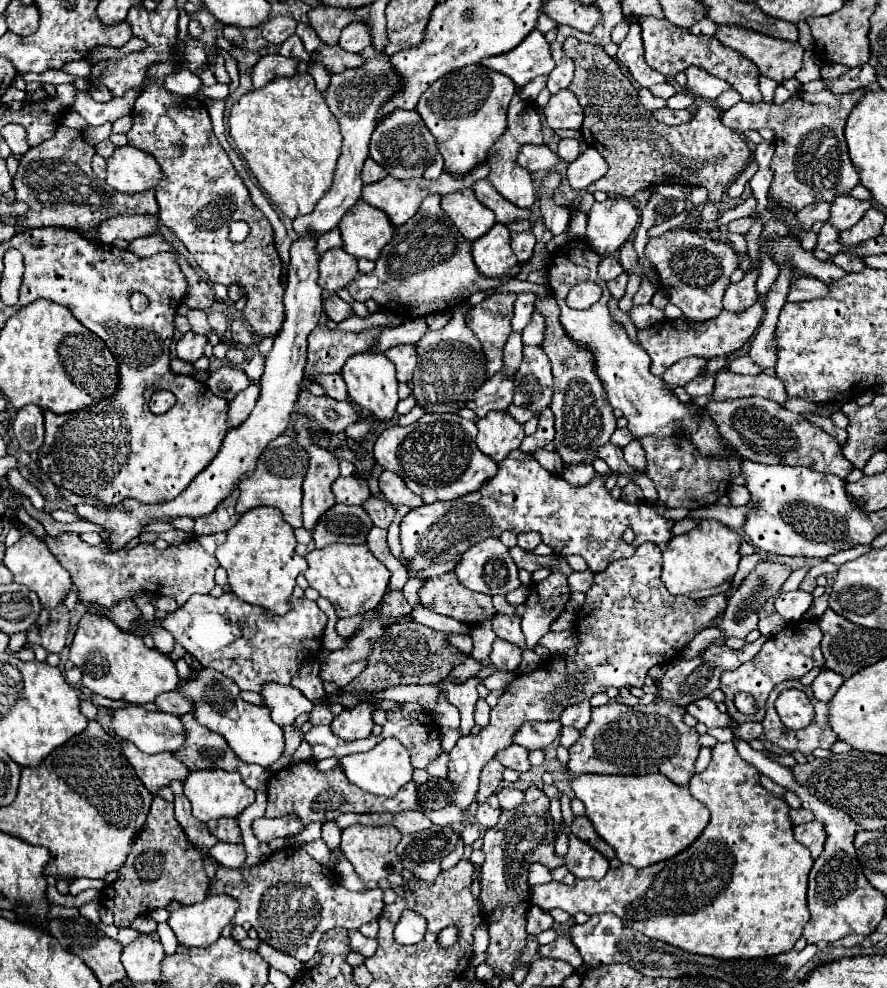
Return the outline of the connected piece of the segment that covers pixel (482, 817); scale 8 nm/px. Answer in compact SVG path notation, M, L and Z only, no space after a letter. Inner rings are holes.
M479 805L479 809L477 809L477 813L475 813L475 817L477 817L477 821L485 827L485 829L489 829L489 827L495 827L497 825L497 821L499 821L499 809L493 809L493 807L489 807L489 805Z

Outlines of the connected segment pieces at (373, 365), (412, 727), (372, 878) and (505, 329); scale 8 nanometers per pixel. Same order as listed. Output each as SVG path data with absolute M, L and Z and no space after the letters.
M357 353L351 359L345 361L343 369L341 369L343 381L347 383L349 389L349 397L353 403L357 403L363 409L369 409L375 419L387 421L393 417L395 407L397 407L397 377L395 377L395 365L391 361L387 361L387 357L383 353Z
M405 703L401 709L389 711L379 737L395 737L401 741L409 749L411 763L417 769L427 769L427 765L441 753L439 729L429 713L417 703Z
M351 825L343 829L341 835L341 851L345 857L353 863L355 873L365 883L379 883L381 879L387 879L389 875L401 873L403 865L399 861L399 855L395 851L397 843L401 839L401 833L395 827L365 827L365 825Z
M495 293L483 303L471 307L467 315L467 327L483 343L487 357L487 375L495 375L503 367L503 345L511 335L515 293Z

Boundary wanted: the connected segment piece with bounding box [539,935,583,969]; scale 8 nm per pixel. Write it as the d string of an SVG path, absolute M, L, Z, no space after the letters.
M559 935L553 943L543 945L543 947L539 949L539 955L543 955L543 957L555 957L555 959L567 961L567 963L571 963L575 969L579 969L581 963L583 963L581 953L573 947L571 939L565 937L565 935Z

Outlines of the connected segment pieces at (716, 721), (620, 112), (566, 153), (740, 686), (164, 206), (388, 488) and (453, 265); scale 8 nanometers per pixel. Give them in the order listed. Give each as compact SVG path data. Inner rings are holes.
M703 697L687 705L687 713L691 713L697 721L705 723L707 727L729 727L731 723L731 717L727 713L721 713L709 697Z
M567 37L563 51L575 63L575 79L569 89L577 95L585 113L581 135L609 165L603 179L587 189L589 193L605 191L629 199L635 191L659 183L699 185L709 191L709 201L715 203L723 199L725 187L751 163L753 153L747 141L721 123L721 111L711 101L697 99L695 117L687 125L663 125L639 103L637 91L631 91L631 81L601 47Z
M561 139L557 153L561 155L561 159L575 159L575 139Z
M801 619L799 623L789 623L785 627L785 631L779 631L777 635L769 637L761 651L747 663L743 663L739 669L735 671L727 671L723 673L721 677L721 689L725 693L725 705L727 705L727 713L739 721L739 723L745 723L745 721L763 721L765 717L765 703L767 703L767 697L769 693L773 691L773 687L781 681L787 681L787 679L799 679L803 677L807 671L811 671L813 667L821 667L825 665L825 659L821 655L821 629L817 625L817 621L811 621L811 619ZM739 691L745 691L745 693L751 693L751 697L755 699L755 705L757 705L757 713L753 715L743 715L737 707L735 707L735 695Z
M171 57L171 61L163 61L163 65L151 65L151 69L147 69L149 87L143 89L143 93L137 97L137 101L133 105L133 113L131 113L133 127L127 131L129 145L153 155L155 161L163 169L165 179L155 187L161 223L165 227L169 227L173 231L173 235L187 247L187 251L193 255L197 265L205 271L209 281L223 283L223 285L239 283L247 297L247 305L245 305L243 313L247 317L251 331L261 337L267 337L267 335L275 337L281 327L281 321L283 321L283 287L281 287L281 257L273 243L273 229L271 229L267 217L253 205L243 179L237 175L227 153L219 145L219 141L213 133L213 127L211 127L207 107L193 97L189 97L189 99L175 97L175 93L167 93L167 89L163 89L163 85L161 85L163 77L177 73L177 71L179 71L179 65L173 61L173 57ZM239 219L249 223L251 233L245 241L233 243L227 237L229 223L239 221Z
M391 471L381 473L379 489L383 491L385 499L393 505L407 505L411 509L423 505L423 501L419 501L419 497L415 497L415 493L411 493L411 489L407 489L407 485Z
M429 195L419 211L401 227L397 227L393 239L385 245L381 257L375 261L371 277L375 279L373 289L349 289L355 301L375 299L381 307L393 313L407 313L401 317L425 317L435 311L453 309L457 303L469 299L473 293L497 289L509 283L513 277L503 275L501 279L483 277L471 257L471 243L457 231L453 221L439 205L439 195Z

